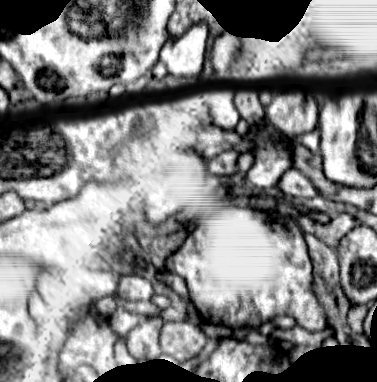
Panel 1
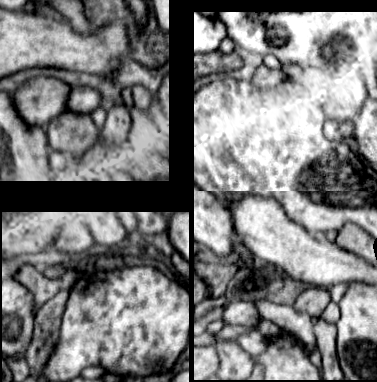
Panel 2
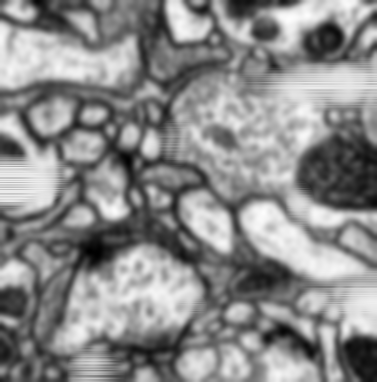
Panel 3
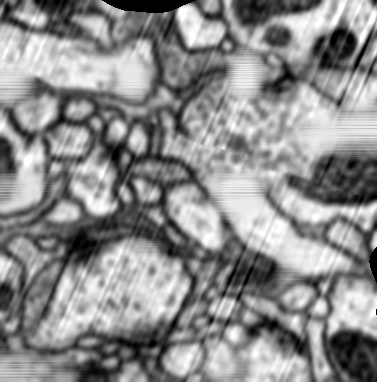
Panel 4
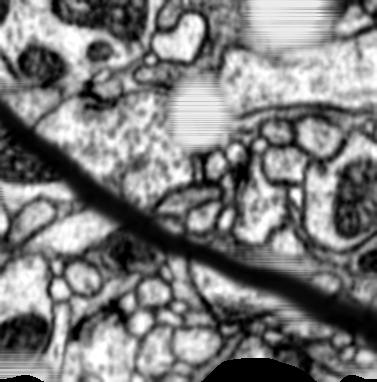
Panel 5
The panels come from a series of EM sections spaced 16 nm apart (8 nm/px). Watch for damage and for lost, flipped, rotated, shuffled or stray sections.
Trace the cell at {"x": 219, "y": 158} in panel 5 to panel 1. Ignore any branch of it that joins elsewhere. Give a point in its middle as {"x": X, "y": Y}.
{"x": 226, "y": 116}

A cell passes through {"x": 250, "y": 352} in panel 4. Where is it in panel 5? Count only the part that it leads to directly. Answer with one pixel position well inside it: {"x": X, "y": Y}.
{"x": 103, "y": 348}

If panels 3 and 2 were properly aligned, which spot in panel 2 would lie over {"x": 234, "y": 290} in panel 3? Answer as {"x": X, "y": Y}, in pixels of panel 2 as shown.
{"x": 232, "y": 291}

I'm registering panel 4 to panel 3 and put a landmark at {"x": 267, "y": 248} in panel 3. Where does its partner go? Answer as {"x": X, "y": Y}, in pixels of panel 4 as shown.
{"x": 254, "y": 242}

